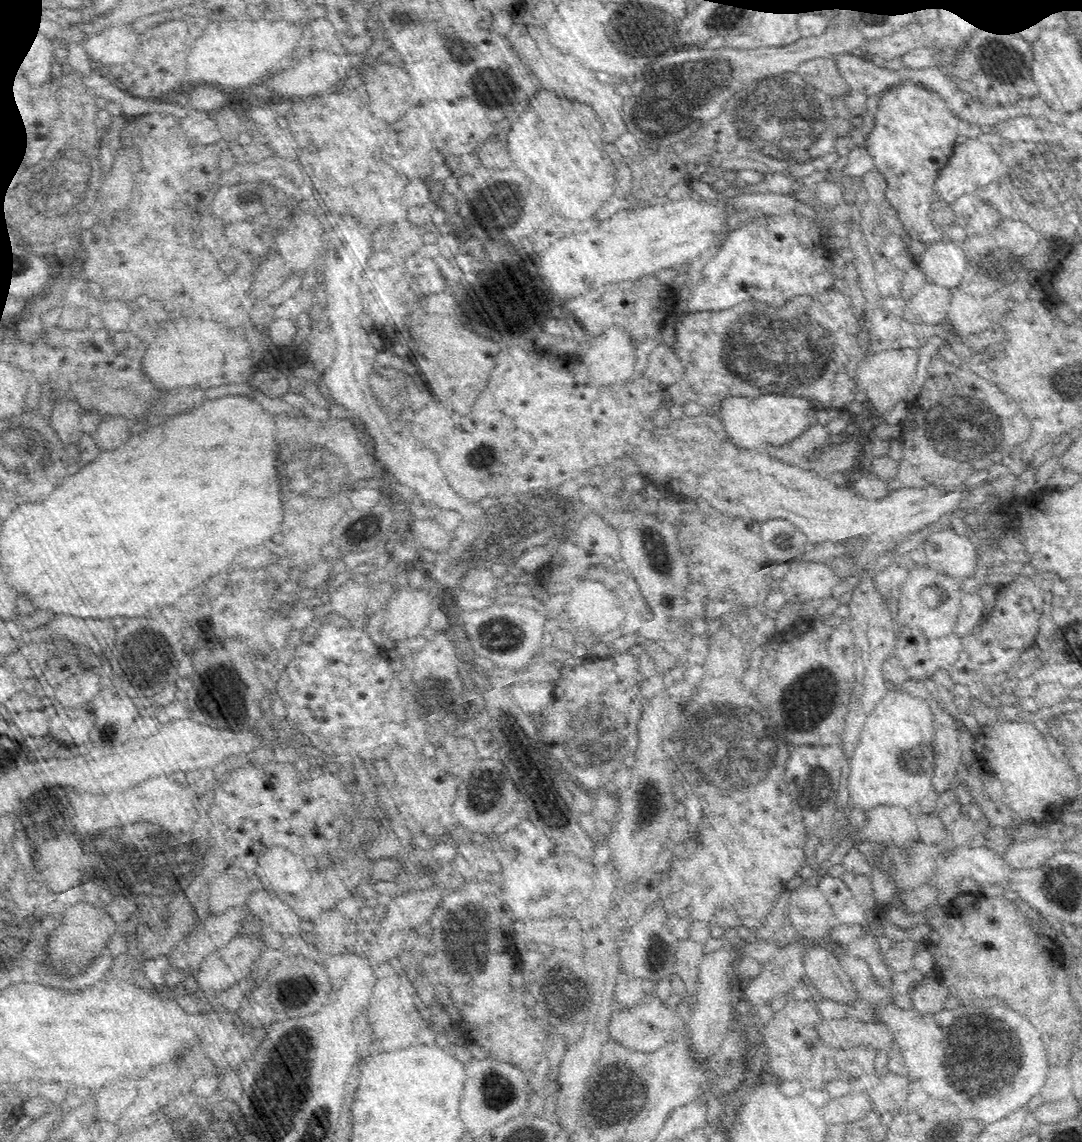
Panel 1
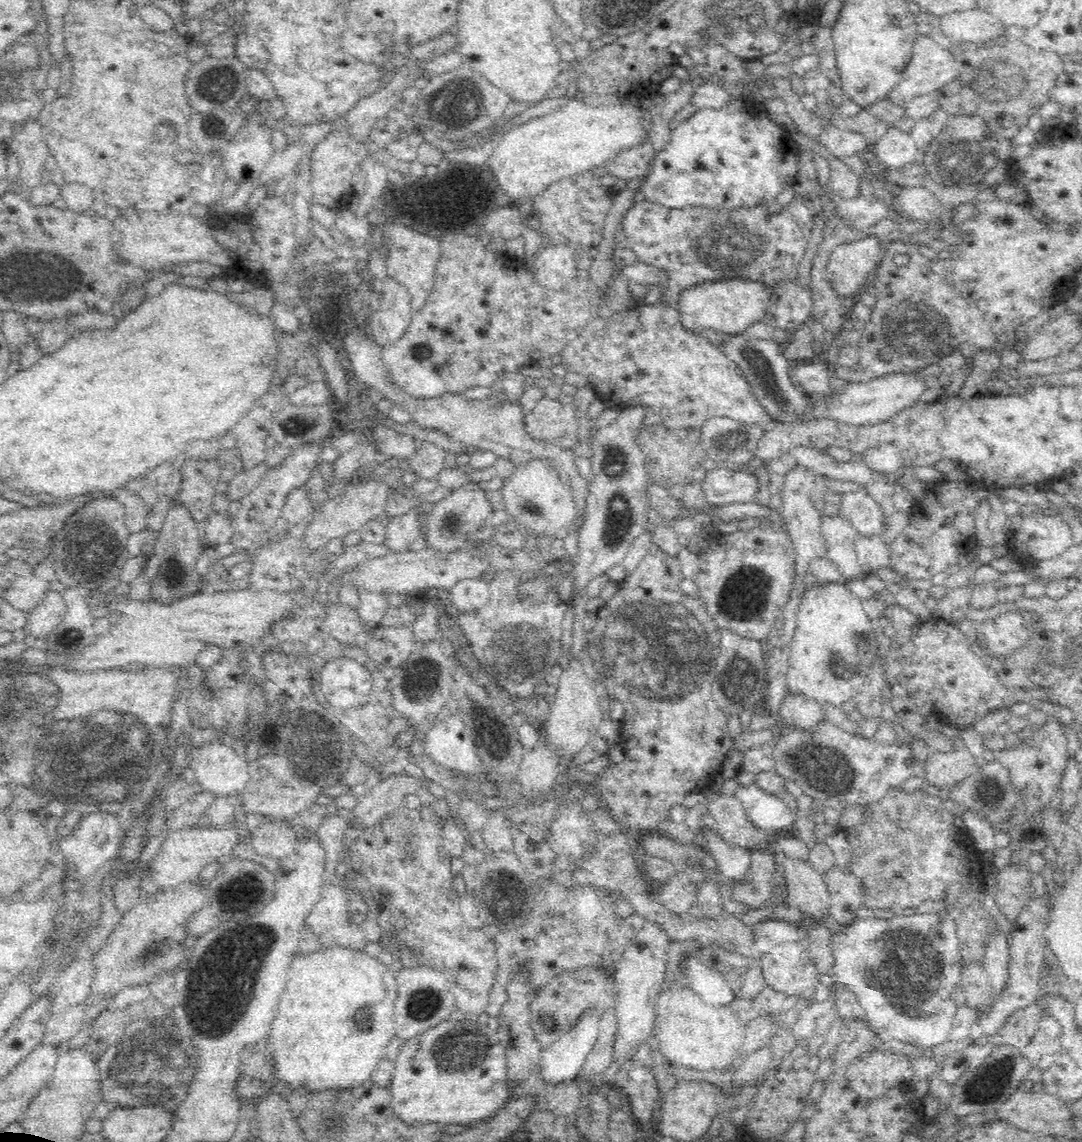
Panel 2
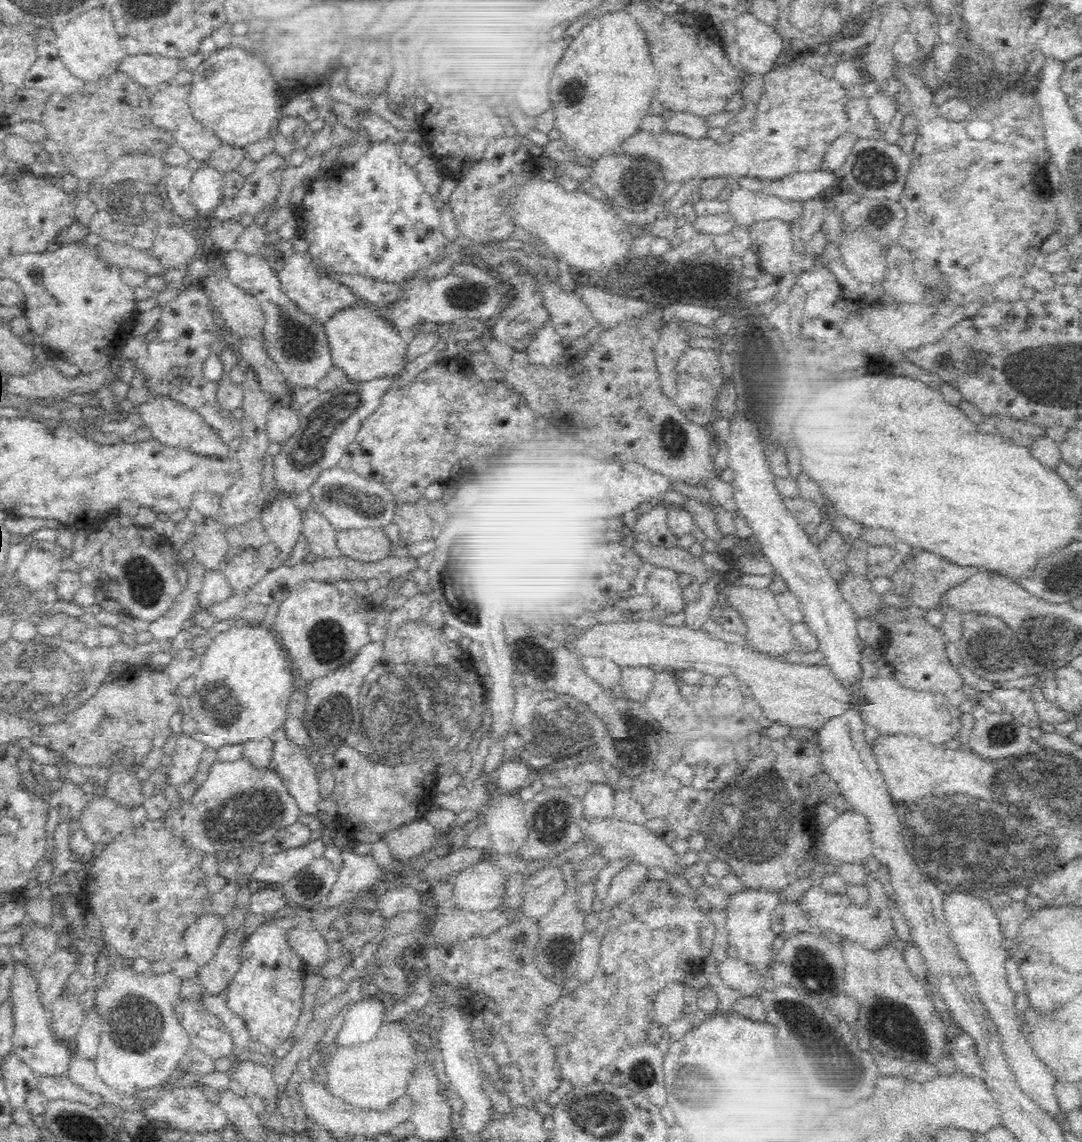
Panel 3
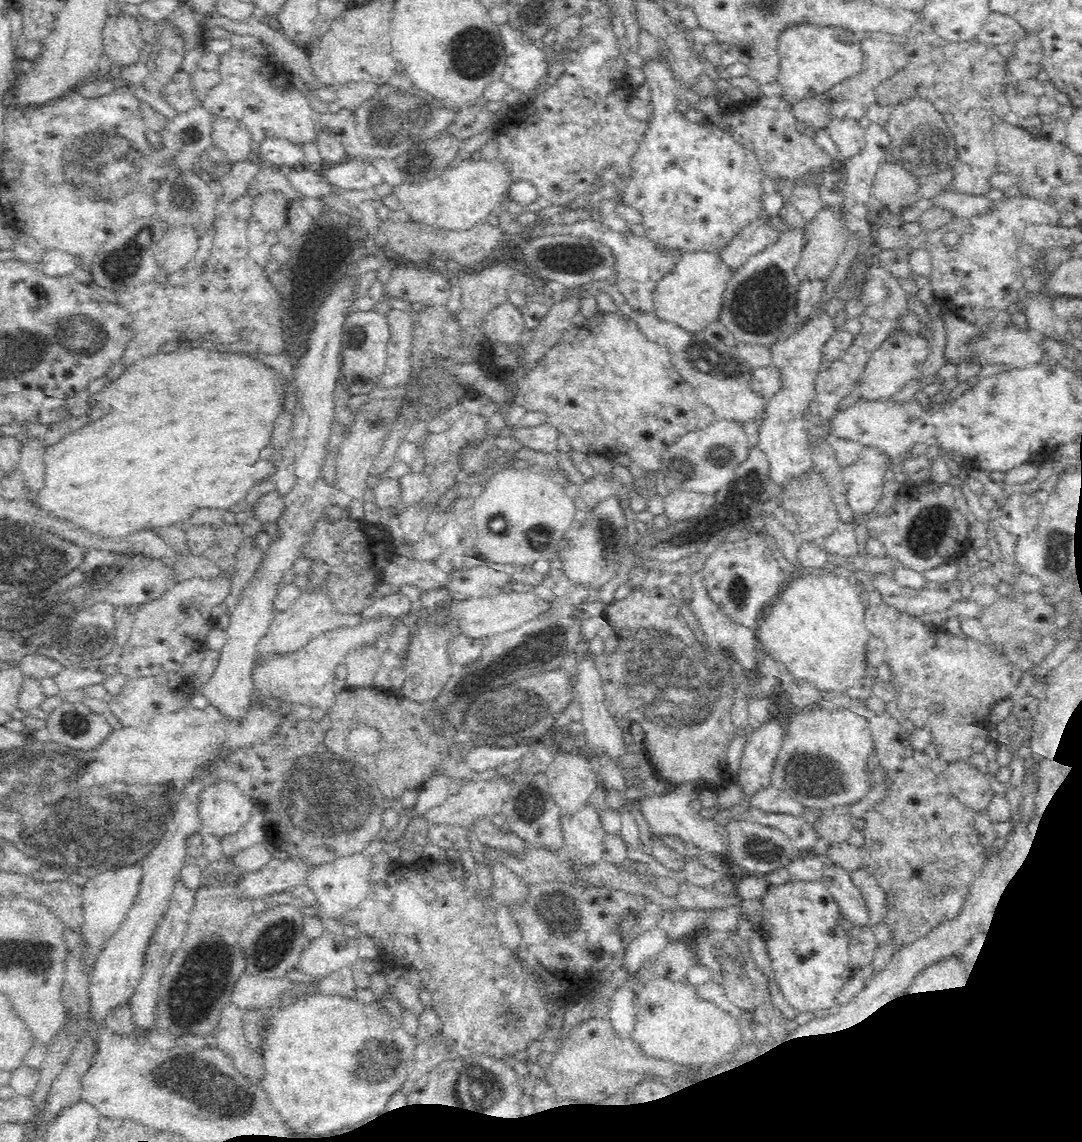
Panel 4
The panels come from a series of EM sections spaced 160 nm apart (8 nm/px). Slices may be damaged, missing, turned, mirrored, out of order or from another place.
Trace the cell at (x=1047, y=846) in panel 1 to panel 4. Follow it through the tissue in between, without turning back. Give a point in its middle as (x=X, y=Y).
(x=967, y=784)

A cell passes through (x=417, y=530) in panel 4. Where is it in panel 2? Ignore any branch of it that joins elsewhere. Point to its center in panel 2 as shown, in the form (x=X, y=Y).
(x=400, y=532)

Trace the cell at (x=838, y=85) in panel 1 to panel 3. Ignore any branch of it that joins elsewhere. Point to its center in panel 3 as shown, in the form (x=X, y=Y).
(x=358, y=17)

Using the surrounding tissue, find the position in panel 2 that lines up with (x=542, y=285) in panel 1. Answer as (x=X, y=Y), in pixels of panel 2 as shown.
(x=492, y=175)

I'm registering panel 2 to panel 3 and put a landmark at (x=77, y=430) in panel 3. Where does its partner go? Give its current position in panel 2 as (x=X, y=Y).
(x=1013, y=391)

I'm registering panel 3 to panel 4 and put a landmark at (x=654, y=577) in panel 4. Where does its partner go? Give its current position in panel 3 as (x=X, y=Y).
(x=406, y=620)

